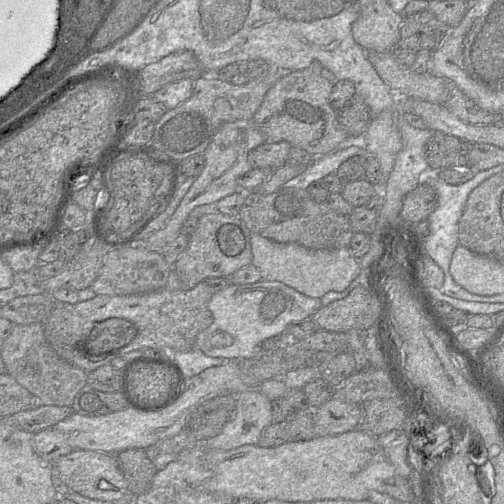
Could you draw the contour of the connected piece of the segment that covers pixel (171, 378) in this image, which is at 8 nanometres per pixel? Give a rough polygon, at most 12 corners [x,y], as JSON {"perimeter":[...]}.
{"perimeter":[[137,363],[129,371],[132,399],[163,402],[177,376],[166,365]]}

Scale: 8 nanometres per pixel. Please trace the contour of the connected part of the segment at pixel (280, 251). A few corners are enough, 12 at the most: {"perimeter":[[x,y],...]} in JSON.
{"perimeter":[[251,233],[267,281],[320,299],[361,271],[350,248],[309,249]]}

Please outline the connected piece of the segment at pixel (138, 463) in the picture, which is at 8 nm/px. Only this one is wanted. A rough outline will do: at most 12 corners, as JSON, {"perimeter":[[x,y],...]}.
{"perimeter":[[145,449],[115,455],[129,492],[145,492],[157,472]]}

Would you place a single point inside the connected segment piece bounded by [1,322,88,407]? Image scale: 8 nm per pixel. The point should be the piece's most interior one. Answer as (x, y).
(28, 357)

